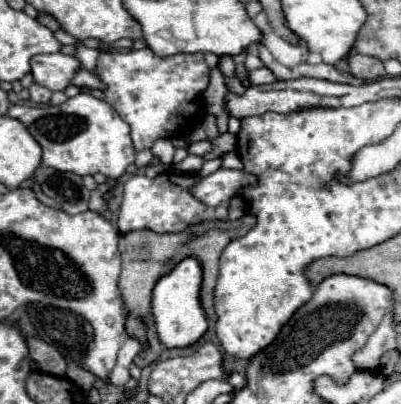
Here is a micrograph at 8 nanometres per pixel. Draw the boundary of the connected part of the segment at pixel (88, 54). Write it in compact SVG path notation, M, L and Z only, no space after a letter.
M77 45L75 57L81 61L83 69L87 69L89 73L95 73L95 65L97 65L97 57L99 57L99 51L97 49L87 49L83 45Z

